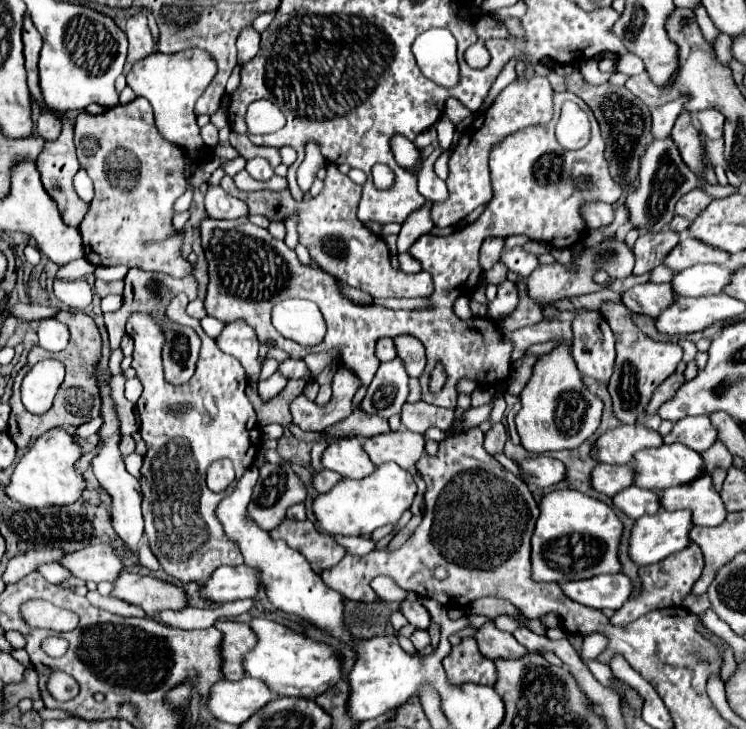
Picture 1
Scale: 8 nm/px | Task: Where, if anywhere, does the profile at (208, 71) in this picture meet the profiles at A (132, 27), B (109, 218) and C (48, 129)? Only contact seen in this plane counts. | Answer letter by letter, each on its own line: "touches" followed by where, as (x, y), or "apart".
A: touches (145, 57)
B: touches (157, 127)
C: apart

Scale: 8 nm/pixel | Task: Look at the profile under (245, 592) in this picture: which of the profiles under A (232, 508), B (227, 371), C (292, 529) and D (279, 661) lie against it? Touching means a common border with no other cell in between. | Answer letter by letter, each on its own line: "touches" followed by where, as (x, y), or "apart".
A: touches (258, 570)
B: touches (220, 566)
C: apart
D: apart

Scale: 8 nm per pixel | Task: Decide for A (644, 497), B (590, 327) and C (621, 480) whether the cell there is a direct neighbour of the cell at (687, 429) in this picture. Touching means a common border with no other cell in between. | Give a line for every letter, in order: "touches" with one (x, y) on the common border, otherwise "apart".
A: apart
B: apart
C: apart

